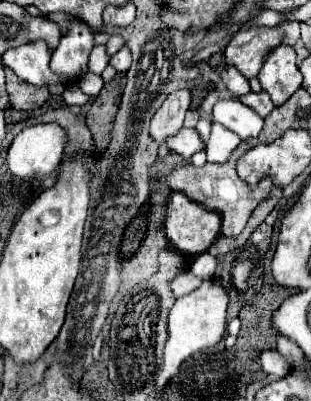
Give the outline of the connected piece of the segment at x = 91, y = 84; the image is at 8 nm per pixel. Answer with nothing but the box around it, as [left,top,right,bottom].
[80,73,100,97]

